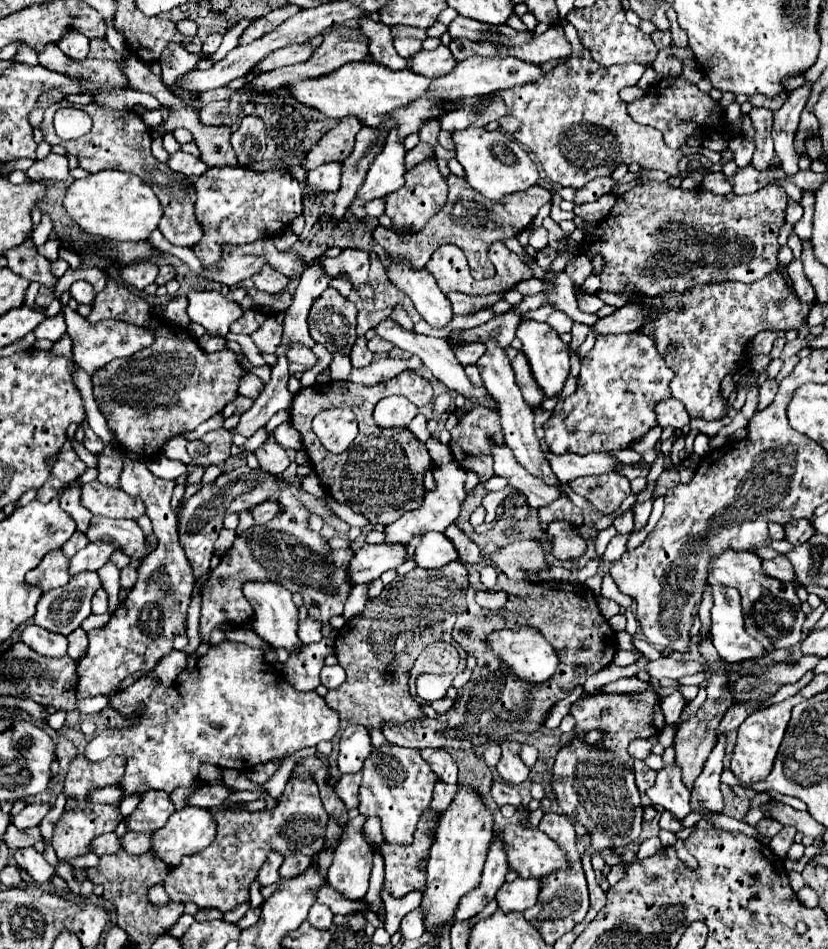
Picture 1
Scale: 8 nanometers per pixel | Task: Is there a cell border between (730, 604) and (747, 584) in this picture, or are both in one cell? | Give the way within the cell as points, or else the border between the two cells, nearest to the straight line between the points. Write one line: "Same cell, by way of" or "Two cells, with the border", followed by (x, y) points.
Two cells, with the border (712, 586), (727, 586), (739, 590), (743, 604), (745, 631), (759, 641), (761, 645), (764, 645), (766, 652)

